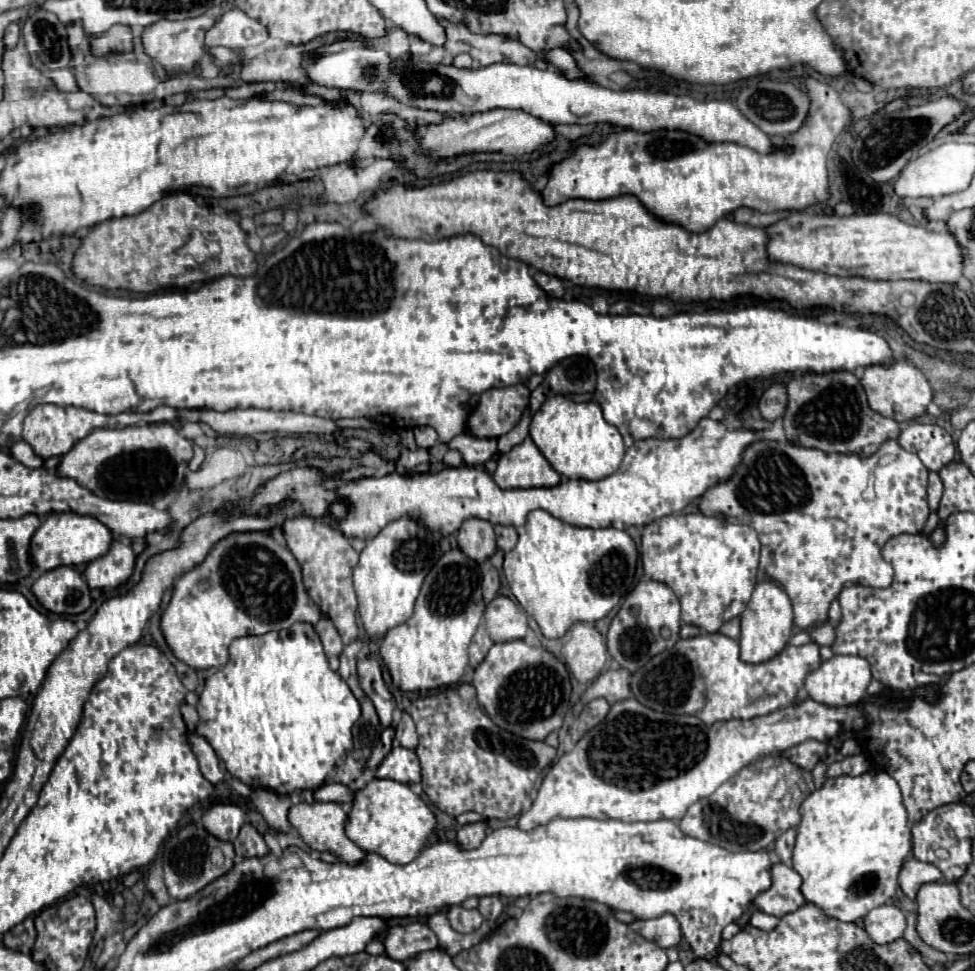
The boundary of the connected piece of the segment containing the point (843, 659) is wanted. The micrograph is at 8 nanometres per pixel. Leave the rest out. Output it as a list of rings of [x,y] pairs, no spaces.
[[[835,655],[829,661],[823,661],[817,671],[811,671],[805,679],[805,691],[817,703],[841,707],[841,705],[855,705],[865,697],[867,685],[871,681],[871,669],[867,659],[859,655]]]

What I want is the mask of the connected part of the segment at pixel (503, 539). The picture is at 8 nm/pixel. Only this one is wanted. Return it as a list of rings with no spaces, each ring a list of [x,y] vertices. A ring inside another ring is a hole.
[[[495,525],[495,533],[497,533],[497,547],[501,551],[511,551],[517,545],[517,531],[515,527],[505,527],[505,525]]]

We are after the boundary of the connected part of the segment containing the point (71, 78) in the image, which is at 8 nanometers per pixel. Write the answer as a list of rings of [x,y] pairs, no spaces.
[[[53,69],[53,71],[43,71],[55,85],[59,91],[63,93],[73,93],[77,91],[77,81],[75,81],[75,75],[69,71],[69,69]]]

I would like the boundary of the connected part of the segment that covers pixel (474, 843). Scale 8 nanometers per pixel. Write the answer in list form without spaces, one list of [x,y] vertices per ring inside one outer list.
[[[477,821],[477,823],[463,825],[463,827],[457,831],[457,843],[459,843],[463,849],[475,849],[475,847],[479,847],[481,841],[485,839],[485,833],[487,833],[487,821]]]

